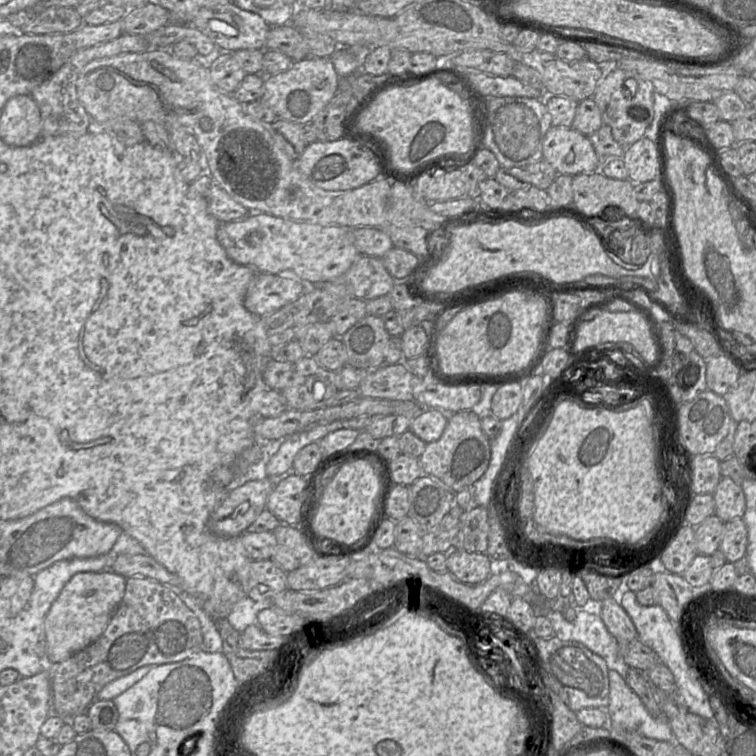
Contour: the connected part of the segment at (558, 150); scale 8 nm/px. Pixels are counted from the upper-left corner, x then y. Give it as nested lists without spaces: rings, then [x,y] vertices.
[[[572,127],[549,128],[543,140],[543,158],[558,174],[576,176],[600,170],[600,161],[588,136]]]

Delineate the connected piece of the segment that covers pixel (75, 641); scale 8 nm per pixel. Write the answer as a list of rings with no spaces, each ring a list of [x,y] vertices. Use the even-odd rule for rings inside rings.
[[[111,571],[73,575],[52,603],[44,621],[47,664],[57,664],[95,642],[104,632],[125,593],[126,579]]]

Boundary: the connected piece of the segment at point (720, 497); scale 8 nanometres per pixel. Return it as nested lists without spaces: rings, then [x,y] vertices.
[[[722,477],[714,493],[715,513],[724,523],[742,518],[746,510],[746,498],[741,485],[730,477]]]

